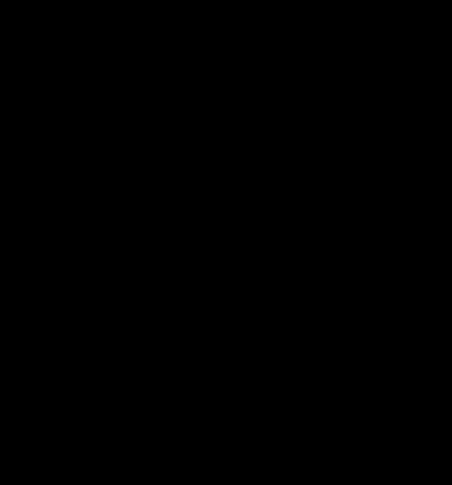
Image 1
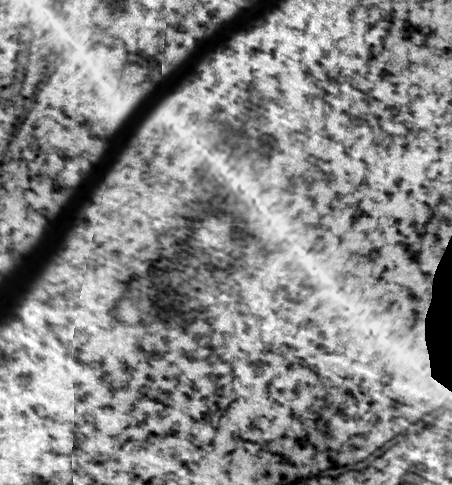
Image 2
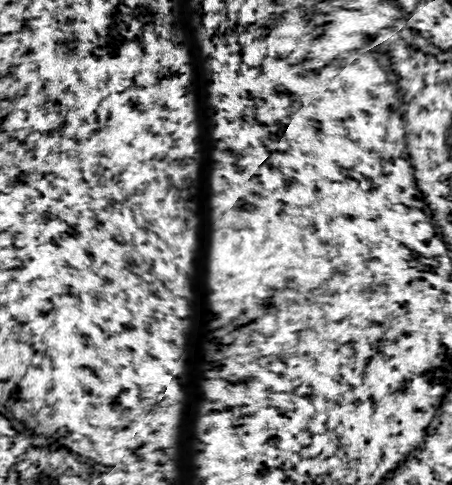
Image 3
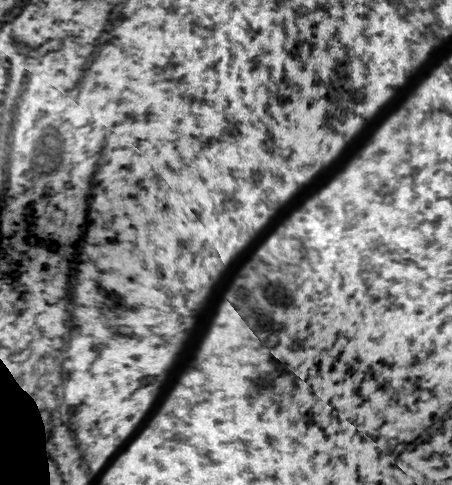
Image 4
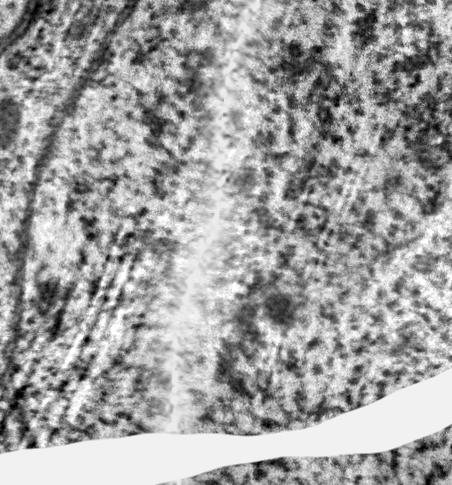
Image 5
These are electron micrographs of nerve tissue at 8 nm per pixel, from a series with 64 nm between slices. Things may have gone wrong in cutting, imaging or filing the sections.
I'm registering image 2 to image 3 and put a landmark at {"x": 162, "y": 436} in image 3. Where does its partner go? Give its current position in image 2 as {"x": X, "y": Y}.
{"x": 293, "y": 403}

